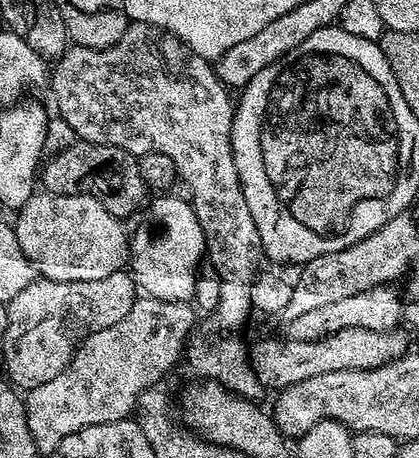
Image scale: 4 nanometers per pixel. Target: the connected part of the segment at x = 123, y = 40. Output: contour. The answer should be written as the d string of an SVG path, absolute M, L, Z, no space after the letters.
M130 22L127 25L124 36L120 36L120 40L116 40L116 44L112 44L103 50L96 48L84 48L73 44L67 45L65 52L59 56L53 63L52 69L48 74L48 87L54 93L54 106L57 117L68 120L68 124L72 127L72 132L76 132L79 140L84 142L95 142L96 144L108 144L116 148L124 148L129 154L141 156L148 153L163 153L175 164L178 178L190 189L188 193L189 201L196 212L196 220L202 229L202 235L206 241L204 251L208 264L216 272L216 276L220 276L220 301L216 304L216 308L209 311L205 315L205 325L212 328L220 328L221 330L229 330L238 332L238 329L249 320L250 314L254 310L252 304L252 284L257 280L260 273L260 267L264 262L262 252L262 241L260 240L260 232L256 232L256 220L252 220L252 212L248 209L248 200L244 200L244 192L240 184L240 176L236 172L236 160L232 152L232 144L230 143L230 129L234 123L235 103L230 102L231 91L223 84L215 71L215 67L211 65L207 59L201 58L198 51L193 50L188 42L183 42L177 34L170 34L167 30L161 30L158 26L153 26L147 22Z

